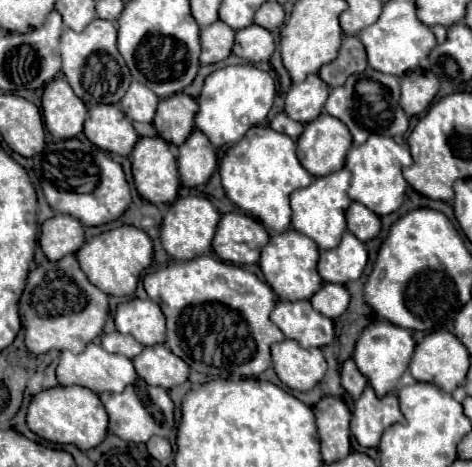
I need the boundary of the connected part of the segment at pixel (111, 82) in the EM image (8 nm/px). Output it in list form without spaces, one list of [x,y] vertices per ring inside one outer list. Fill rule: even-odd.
[[[95,18],[83,32],[75,32],[75,30],[69,30],[69,28],[63,30],[63,34],[61,34],[61,58],[63,58],[63,74],[65,74],[67,82],[73,86],[73,92],[87,106],[93,106],[93,104],[119,104],[125,90],[129,88],[131,72],[129,72],[125,60],[121,58],[121,54],[117,52],[117,28],[109,20]]]

